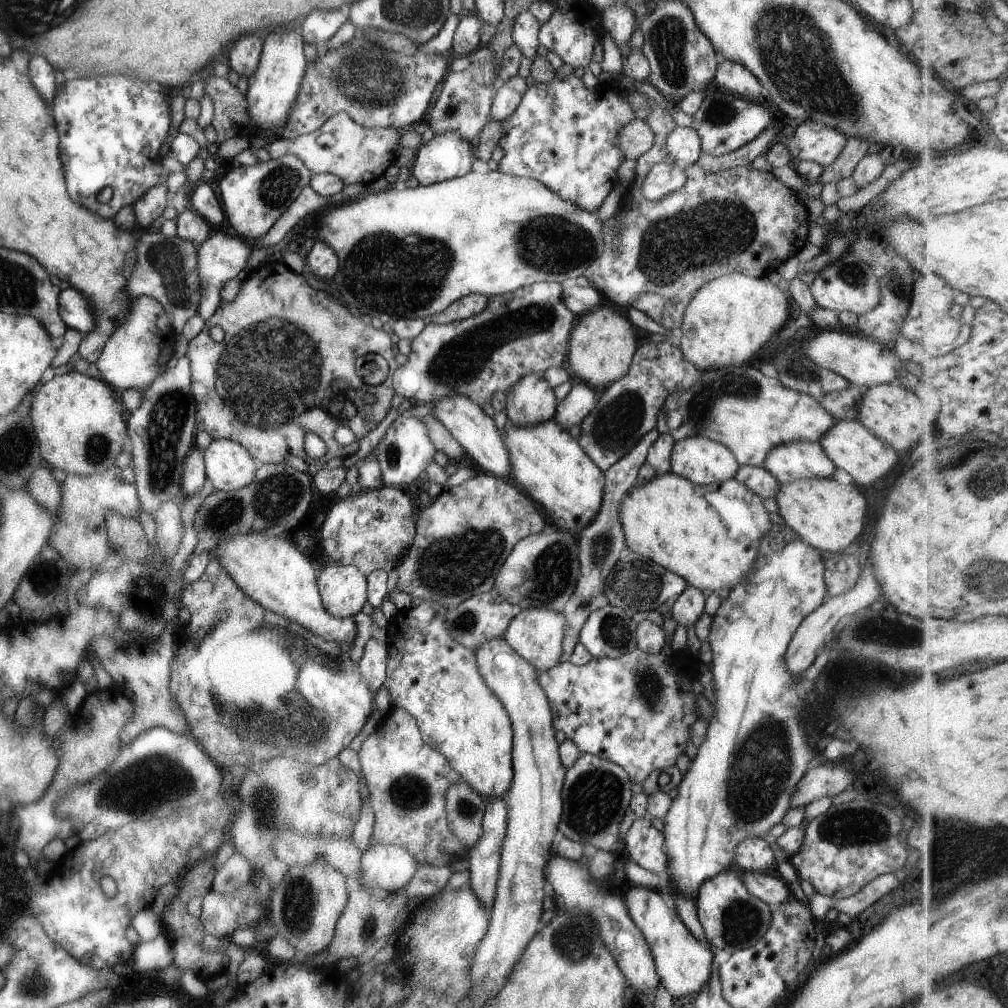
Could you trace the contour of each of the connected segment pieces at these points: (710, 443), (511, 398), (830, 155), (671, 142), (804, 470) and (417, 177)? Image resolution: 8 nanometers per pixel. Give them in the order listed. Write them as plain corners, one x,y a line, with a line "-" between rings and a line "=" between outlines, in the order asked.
694,435
675,441
671,470
698,486
734,479
740,468
735,454
720,441
=
527,374
514,382
505,393
508,418
505,429
512,425
535,425
555,416
556,395
544,379
544,374
=
804,122
788,138
788,150
794,162
812,161
830,166
847,143
839,130
815,122
=
677,126
666,141
672,161
684,161
693,165
703,153
700,135
692,127
=
790,441
770,449
763,467
781,484
810,477
832,477
836,465
818,441
=
456,131
435,133
426,146
416,150
410,176
422,186
461,177
471,171
474,146

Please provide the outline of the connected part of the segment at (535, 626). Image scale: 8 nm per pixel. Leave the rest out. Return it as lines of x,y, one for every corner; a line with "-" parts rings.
531,608
521,609
520,612
510,621
508,628
504,631
503,637
510,644
511,648
520,657
530,661
538,672
548,670
559,662
562,654
563,630
565,629
566,617
562,611

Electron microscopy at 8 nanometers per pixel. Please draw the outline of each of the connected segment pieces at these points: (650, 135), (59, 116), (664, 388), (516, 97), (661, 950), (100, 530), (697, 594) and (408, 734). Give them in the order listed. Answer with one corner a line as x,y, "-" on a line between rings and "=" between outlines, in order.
634,119
619,132
620,148
626,159
640,158
655,143
655,132
646,121
=
98,76
92,80
66,80
63,86
55,87
55,95
53,98
53,117
59,134
59,149
61,150
61,160
63,169
65,170
65,180
67,182
67,191
69,195
77,202
77,205
86,207
91,213
96,213
102,218
114,218
115,214
126,205
134,204
148,189
155,187
158,183
166,181
168,174
162,170
162,159
160,156
160,147
165,139
170,139
174,134
173,123
171,119
171,108
164,99
161,89
150,88
148,84
134,80
134,78
124,78
124,76
=
653,340
636,349
628,372
600,392
596,406
579,424
578,442
594,464
605,471
624,456
650,429
657,425
657,414
674,388
691,387
701,370
688,362
678,347
=
525,71
510,77
502,86
496,87
491,111
489,112
490,119
498,119
502,122
506,117
509,117
520,104
525,90
528,90
=
635,886
624,895
630,918
643,932
654,957
660,984
671,992
674,999
692,995
705,988
711,977
714,949
702,946
679,918
678,911
659,889
=
112,465
108,470
88,476
69,473
61,483
60,506
55,514
48,544
57,550
73,569
96,570
113,552
105,525
106,515
112,510
140,522
139,516
143,510
136,483
125,481
122,471
120,467
=
688,585
676,598
670,614
677,624
694,625
704,612
704,594
699,588
=
394,707
390,714
379,722
374,732
364,740
359,754
361,776
366,778
370,792
371,807
374,809
374,842
385,845
406,846
420,865
429,864
443,867
460,860
466,854
464,843
449,827
445,794
451,784
461,780
461,774
454,770
447,758
424,740
416,718
402,707

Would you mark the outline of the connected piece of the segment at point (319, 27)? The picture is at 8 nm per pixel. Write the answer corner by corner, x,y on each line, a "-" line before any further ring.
342,6
338,10
314,10
308,14
308,18
302,22
302,34
305,42
318,45
323,49
329,38
348,21
350,6

